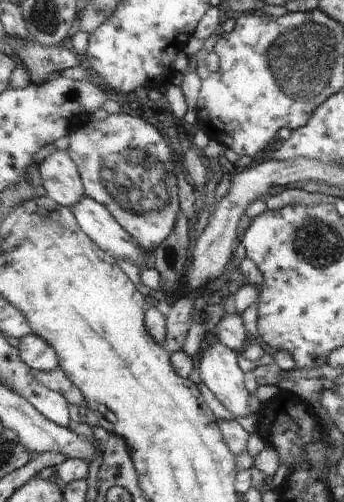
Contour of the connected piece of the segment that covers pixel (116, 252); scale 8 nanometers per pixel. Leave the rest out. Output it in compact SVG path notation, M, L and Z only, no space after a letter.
M83 195L79 203L71 207L83 231L111 257L129 259L133 264L147 259L147 251L139 247L137 239L111 215L107 206L97 200Z

